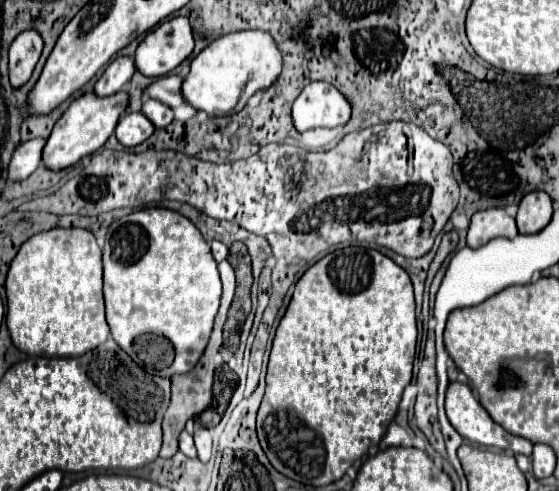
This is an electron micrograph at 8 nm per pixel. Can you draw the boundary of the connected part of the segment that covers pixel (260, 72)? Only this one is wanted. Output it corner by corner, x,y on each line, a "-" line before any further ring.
250,29
228,33
212,41
204,51
200,51
198,57
192,59
190,73
182,85
182,93
192,107
206,111
208,115
232,115
244,109
244,105
256,91
264,91
272,83
276,83
280,71
282,55
268,31

